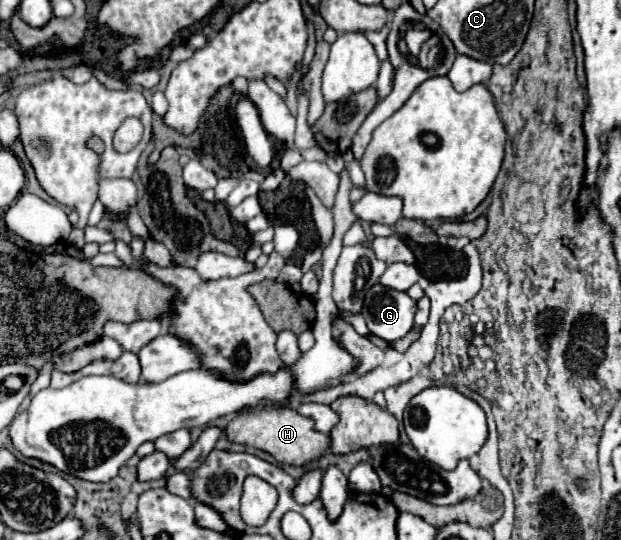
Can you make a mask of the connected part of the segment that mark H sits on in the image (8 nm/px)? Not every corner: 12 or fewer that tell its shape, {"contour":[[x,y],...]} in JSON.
{"contour":[[294,408],[240,412],[230,442],[304,466],[330,436]]}

